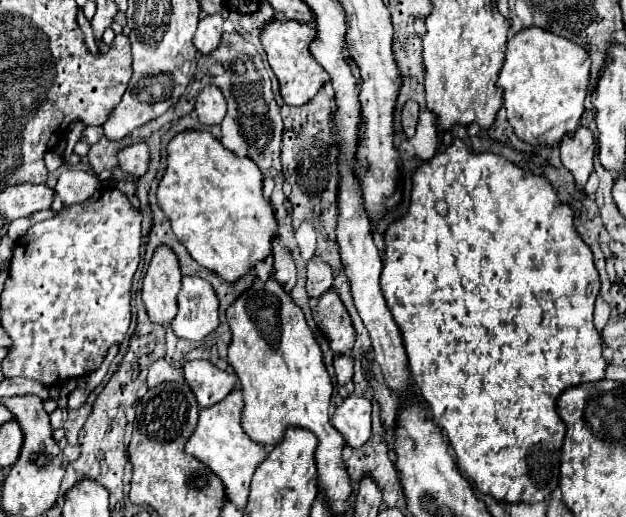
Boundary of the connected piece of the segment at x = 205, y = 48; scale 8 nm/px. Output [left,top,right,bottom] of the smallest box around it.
[193,16,223,54]

